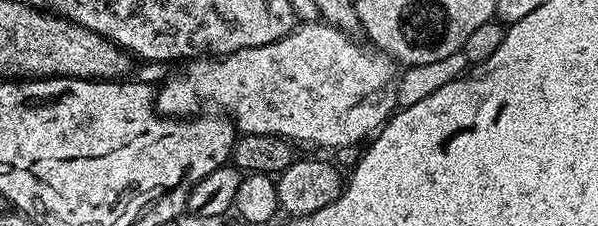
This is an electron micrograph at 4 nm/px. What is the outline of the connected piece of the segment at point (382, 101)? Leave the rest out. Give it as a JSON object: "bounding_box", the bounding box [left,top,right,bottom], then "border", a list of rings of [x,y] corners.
{"bounding_box":[155,20,401,150],"border":[[[318,20],[296,25],[291,33],[273,44],[184,61],[183,71],[180,74],[179,71],[172,73],[158,87],[155,108],[164,118],[190,118],[198,115],[206,102],[212,102],[220,106],[215,108],[235,123],[240,135],[277,137],[291,144],[304,142],[307,146],[324,146],[327,150],[355,146],[374,135],[395,113],[401,73],[400,67],[389,54],[372,52],[366,45],[358,46],[355,40],[337,27]]]}

